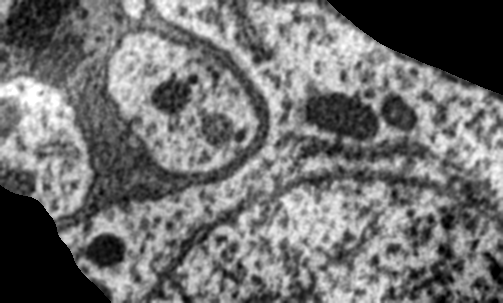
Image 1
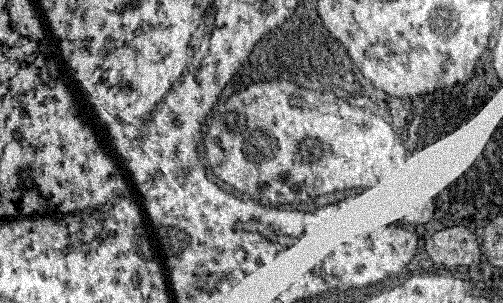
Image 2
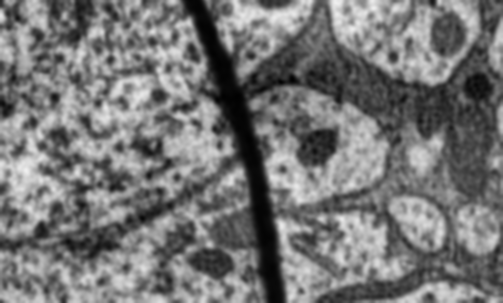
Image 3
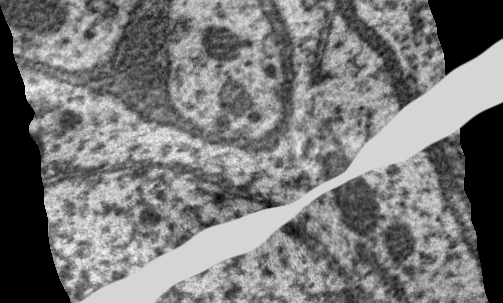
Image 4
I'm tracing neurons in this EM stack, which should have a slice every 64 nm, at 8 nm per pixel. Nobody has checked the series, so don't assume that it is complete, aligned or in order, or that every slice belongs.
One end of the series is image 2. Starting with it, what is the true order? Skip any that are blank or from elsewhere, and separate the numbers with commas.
2, 4, 1, 3

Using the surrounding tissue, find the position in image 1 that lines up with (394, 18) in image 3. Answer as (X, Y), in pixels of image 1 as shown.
(32, 161)

